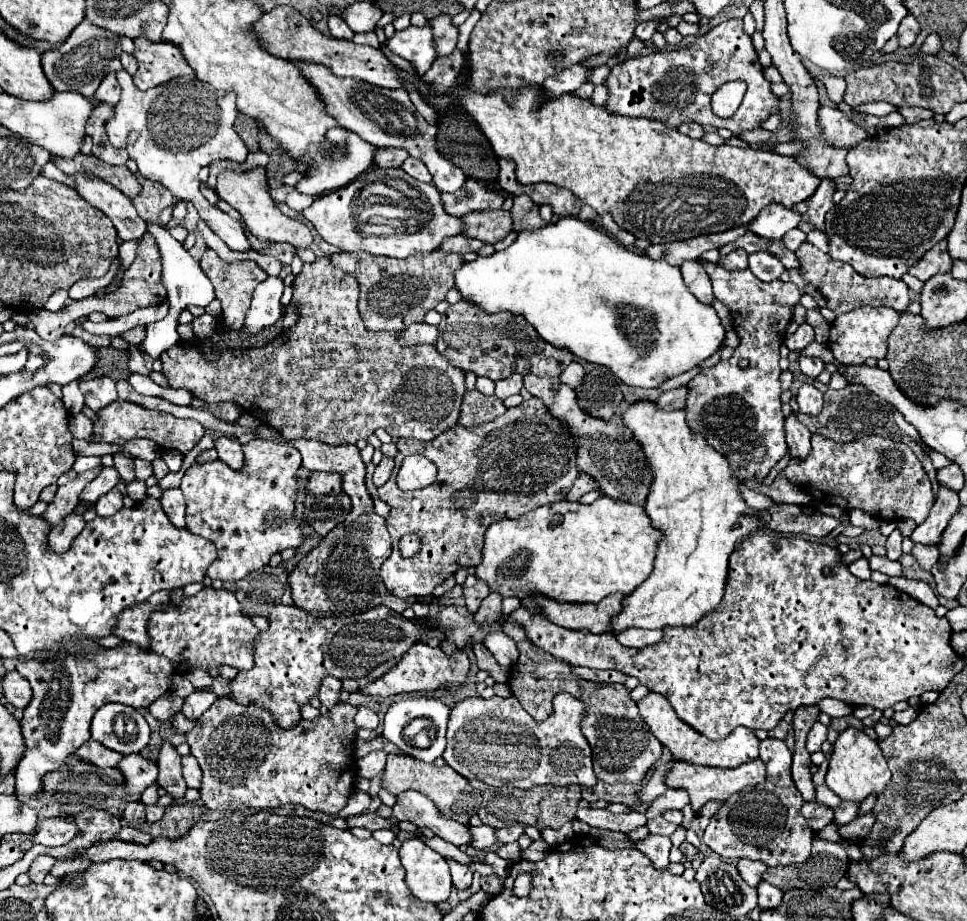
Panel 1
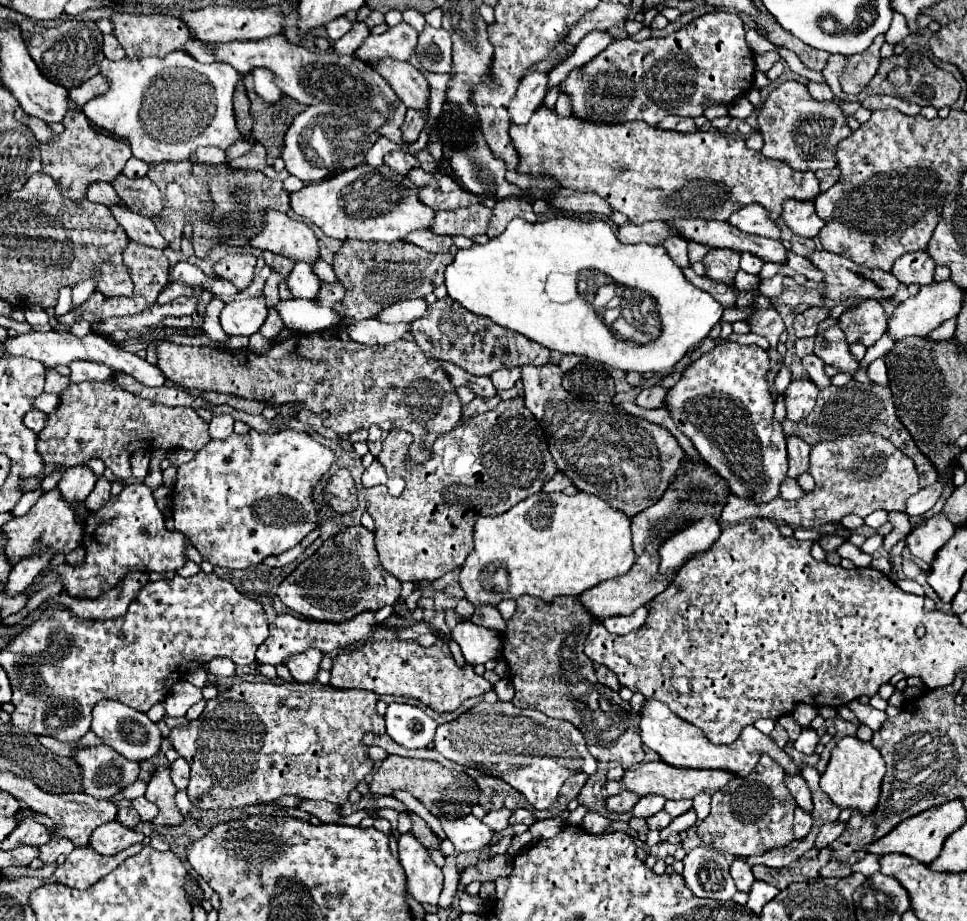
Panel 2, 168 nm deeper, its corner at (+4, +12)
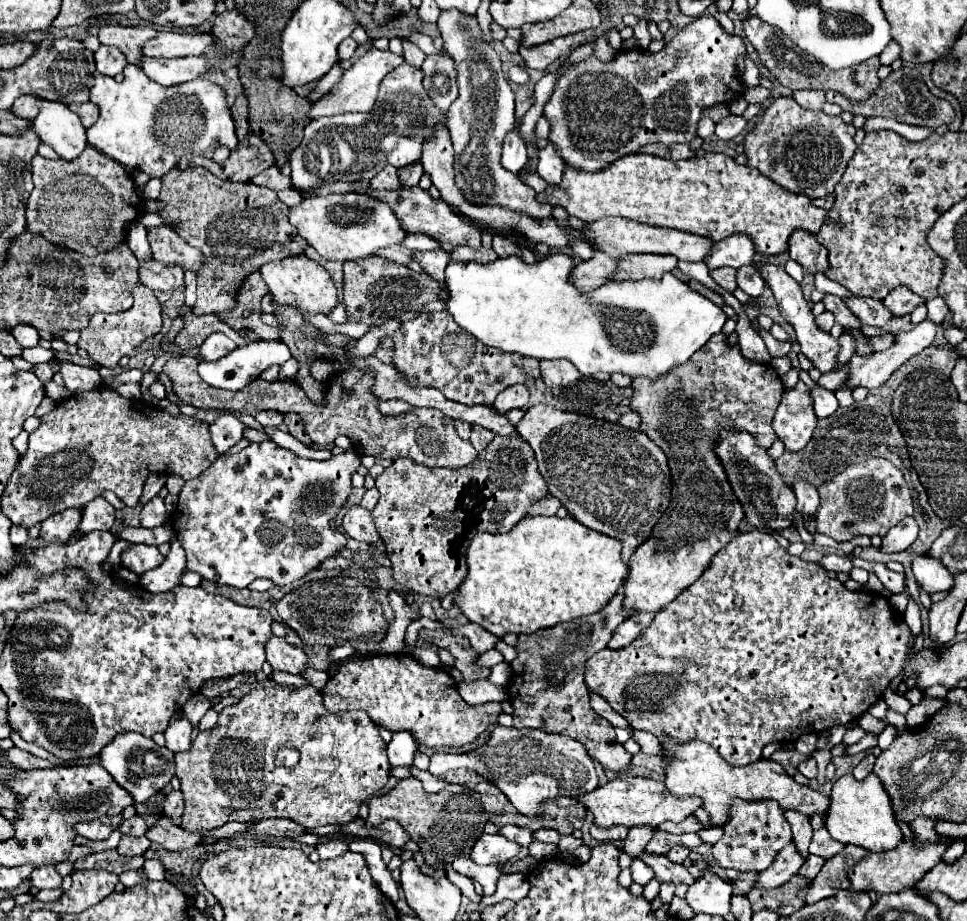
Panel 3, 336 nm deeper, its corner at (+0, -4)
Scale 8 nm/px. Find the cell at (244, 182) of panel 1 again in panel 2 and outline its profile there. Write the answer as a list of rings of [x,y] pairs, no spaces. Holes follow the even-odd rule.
[[[275,210],[265,214],[263,232],[251,240],[251,246],[281,254],[293,262],[307,262],[309,266],[319,258],[319,246],[313,230],[307,224]]]

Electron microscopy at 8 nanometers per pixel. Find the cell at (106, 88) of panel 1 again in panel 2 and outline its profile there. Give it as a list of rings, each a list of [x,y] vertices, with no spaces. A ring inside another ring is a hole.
[[[97,74],[97,76],[93,76],[91,80],[83,82],[81,86],[71,88],[71,90],[69,90],[69,98],[71,98],[79,108],[81,108],[81,106],[85,106],[89,100],[93,100],[93,98],[97,98],[97,96],[105,94],[105,90],[107,90],[107,88],[109,88],[107,80],[105,80],[105,78],[101,78],[101,76]]]

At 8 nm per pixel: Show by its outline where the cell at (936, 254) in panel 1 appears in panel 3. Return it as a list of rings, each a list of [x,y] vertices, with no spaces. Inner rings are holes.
[[[899,286],[899,288],[895,288],[893,292],[889,292],[883,302],[885,302],[885,306],[887,306],[895,316],[905,316],[905,314],[909,314],[915,306],[925,304],[927,300],[921,298],[919,294],[915,294],[911,288]]]

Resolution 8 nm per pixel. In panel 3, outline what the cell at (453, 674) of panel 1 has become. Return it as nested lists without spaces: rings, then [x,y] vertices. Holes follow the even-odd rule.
[[[373,654],[373,656],[353,656],[345,662],[341,662],[335,668],[335,674],[329,678],[325,688],[321,690],[323,704],[329,712],[343,712],[343,710],[365,710],[369,718],[385,726],[389,730],[409,730],[417,736],[419,744],[425,744],[429,748],[439,746],[463,746],[475,736],[479,736],[489,724],[497,722],[497,714],[501,714],[501,704],[489,702],[485,706],[469,706],[461,694],[457,692],[455,680],[443,670],[443,668],[425,668],[421,666],[413,656],[409,654]]]

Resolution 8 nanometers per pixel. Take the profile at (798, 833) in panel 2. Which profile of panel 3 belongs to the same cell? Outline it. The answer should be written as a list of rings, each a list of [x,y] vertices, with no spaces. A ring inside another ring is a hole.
[[[789,842],[777,854],[777,860],[765,872],[759,874],[757,888],[777,888],[777,886],[789,882],[791,876],[795,876],[799,872],[803,862],[805,862],[805,856],[795,848],[795,842]]]

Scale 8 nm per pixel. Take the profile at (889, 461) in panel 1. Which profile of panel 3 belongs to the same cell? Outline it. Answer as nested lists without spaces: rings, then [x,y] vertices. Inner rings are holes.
[[[869,458],[859,464],[849,464],[835,478],[825,480],[819,488],[821,504],[815,514],[817,532],[837,542],[853,536],[885,536],[899,520],[913,514],[913,496],[903,478],[903,472],[885,458]]]

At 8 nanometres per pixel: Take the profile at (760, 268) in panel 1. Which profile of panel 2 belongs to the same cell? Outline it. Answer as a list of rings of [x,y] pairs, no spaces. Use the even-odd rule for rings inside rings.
[[[741,254],[741,268],[743,268],[747,274],[759,276],[759,272],[761,272],[761,268],[763,268],[763,262],[761,262],[757,256],[753,256],[753,254]]]

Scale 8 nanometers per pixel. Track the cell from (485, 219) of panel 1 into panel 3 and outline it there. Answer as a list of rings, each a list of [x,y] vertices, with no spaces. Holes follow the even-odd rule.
[[[409,234],[403,242],[405,248],[411,248],[411,250],[419,250],[419,252],[425,252],[425,250],[439,250],[441,248],[441,242],[437,238],[431,238],[427,234]]]

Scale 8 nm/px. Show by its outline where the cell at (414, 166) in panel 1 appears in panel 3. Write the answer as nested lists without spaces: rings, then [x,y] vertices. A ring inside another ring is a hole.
[[[385,166],[377,176],[371,178],[373,190],[393,190],[393,188],[399,188],[399,184],[401,184],[401,180],[397,174],[397,168],[393,168],[393,166]]]

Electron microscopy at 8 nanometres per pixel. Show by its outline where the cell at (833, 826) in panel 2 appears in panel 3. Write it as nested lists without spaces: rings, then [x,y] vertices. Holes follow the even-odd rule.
[[[811,854],[811,856],[805,860],[805,864],[801,866],[801,872],[799,872],[799,874],[801,874],[801,876],[815,878],[815,876],[817,876],[817,872],[823,868],[823,864],[825,864],[825,858]]]

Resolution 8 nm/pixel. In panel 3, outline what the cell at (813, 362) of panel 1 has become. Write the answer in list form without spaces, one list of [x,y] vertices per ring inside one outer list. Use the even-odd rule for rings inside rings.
[[[801,372],[799,378],[811,388],[811,398],[813,398],[813,406],[815,406],[815,414],[817,414],[817,418],[827,418],[833,410],[839,408],[833,390],[825,390],[825,388],[821,388],[815,380],[809,378],[807,372]]]

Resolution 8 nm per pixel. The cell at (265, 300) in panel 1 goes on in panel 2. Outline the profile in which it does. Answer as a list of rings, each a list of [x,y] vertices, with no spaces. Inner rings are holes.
[[[247,298],[229,302],[223,308],[219,322],[227,336],[251,336],[259,332],[265,318],[267,318],[265,304],[259,302],[257,298]]]

